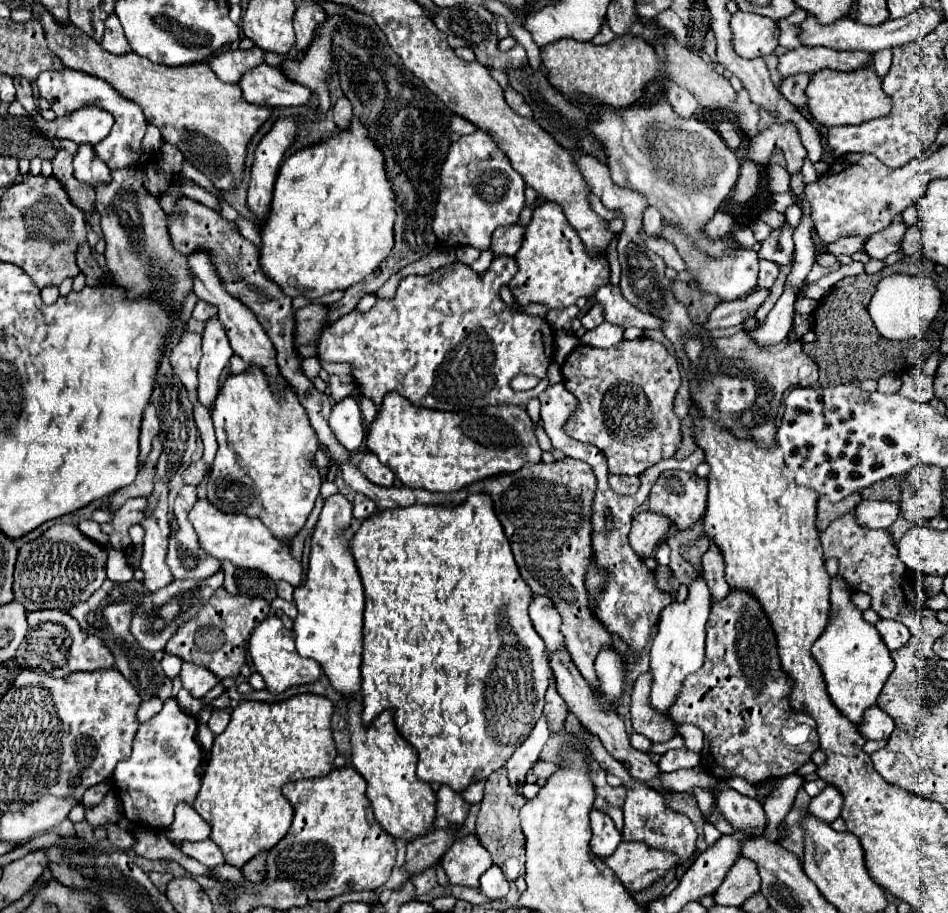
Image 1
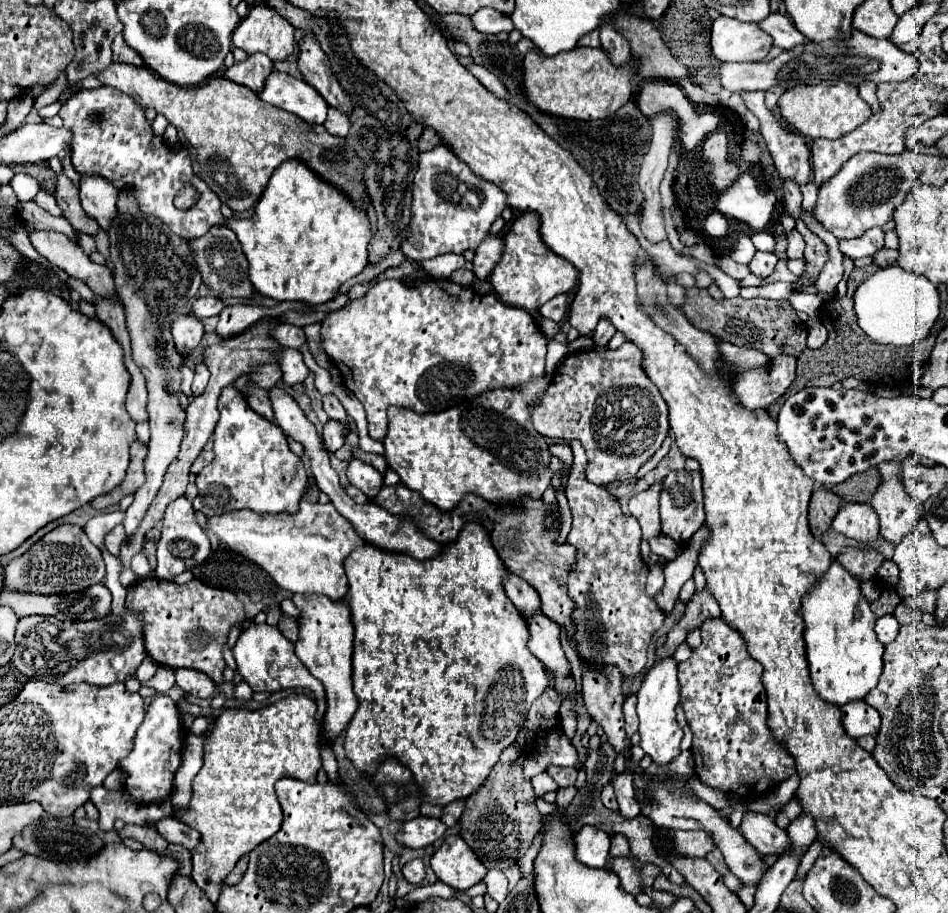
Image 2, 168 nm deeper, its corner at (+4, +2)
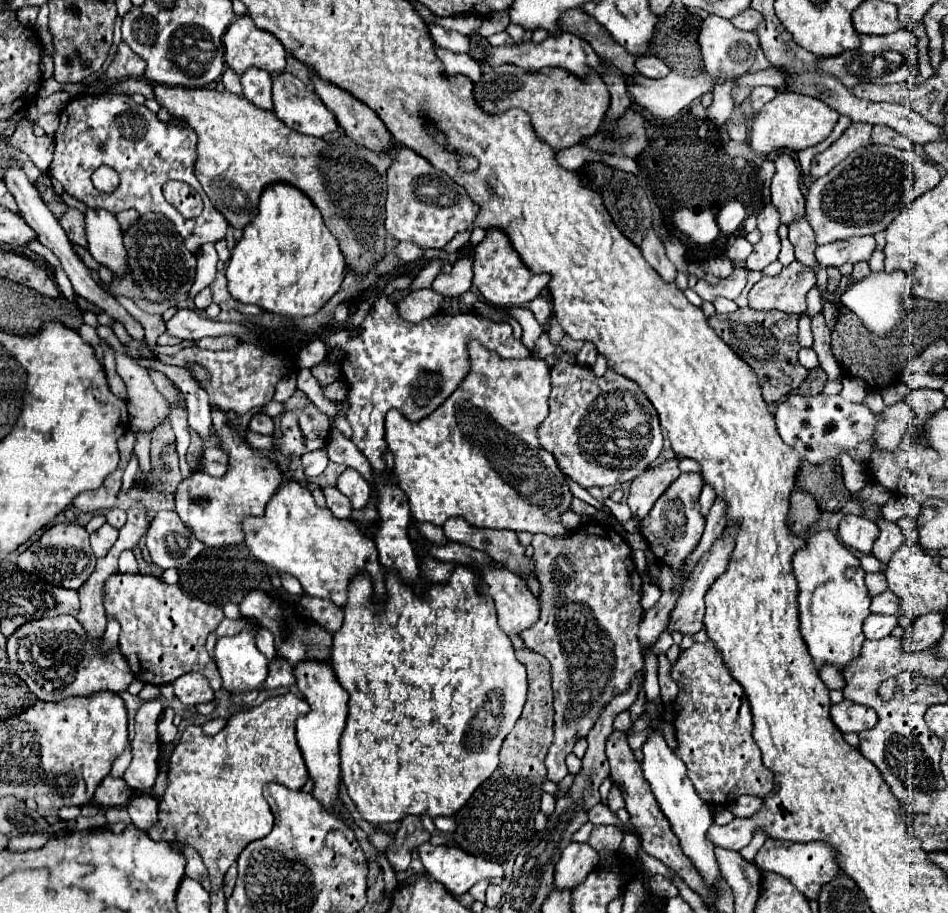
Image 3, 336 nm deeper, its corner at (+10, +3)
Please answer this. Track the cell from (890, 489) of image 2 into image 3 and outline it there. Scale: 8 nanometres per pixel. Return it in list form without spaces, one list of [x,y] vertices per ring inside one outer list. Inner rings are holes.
[[[878,518],[878,528],[880,528],[880,534],[874,542],[874,548],[872,548],[872,554],[882,560],[882,562],[888,562],[890,556],[894,554],[894,550],[898,550],[898,546],[904,542],[904,536],[902,536],[902,530],[900,530],[900,524],[898,522],[890,522],[886,518]]]

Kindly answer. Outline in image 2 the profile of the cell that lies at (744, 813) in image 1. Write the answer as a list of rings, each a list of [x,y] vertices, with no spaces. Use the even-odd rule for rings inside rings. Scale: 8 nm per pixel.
[[[746,813],[742,819],[742,835],[760,851],[762,857],[768,855],[782,855],[788,851],[788,833],[782,831],[772,815],[760,813]]]

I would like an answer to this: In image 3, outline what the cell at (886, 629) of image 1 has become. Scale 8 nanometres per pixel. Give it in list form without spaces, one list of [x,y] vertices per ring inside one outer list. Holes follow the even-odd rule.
[[[870,614],[864,622],[864,634],[870,640],[880,640],[890,636],[894,626],[898,624],[896,616],[884,616],[884,614]]]

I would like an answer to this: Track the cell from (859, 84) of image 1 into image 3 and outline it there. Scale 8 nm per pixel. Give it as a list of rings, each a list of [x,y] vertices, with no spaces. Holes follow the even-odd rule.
[[[784,90],[778,92],[776,98],[770,100],[766,106],[762,106],[762,110],[756,114],[750,132],[750,146],[760,154],[774,154],[780,150],[800,152],[804,148],[824,142],[830,136],[832,128],[836,126],[838,118],[840,114],[822,100]]]

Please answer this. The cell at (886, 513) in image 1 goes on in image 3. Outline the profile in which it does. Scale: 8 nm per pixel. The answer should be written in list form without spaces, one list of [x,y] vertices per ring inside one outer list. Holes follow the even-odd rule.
[[[846,514],[838,524],[838,534],[848,548],[858,552],[870,552],[878,536],[878,526],[864,516]]]

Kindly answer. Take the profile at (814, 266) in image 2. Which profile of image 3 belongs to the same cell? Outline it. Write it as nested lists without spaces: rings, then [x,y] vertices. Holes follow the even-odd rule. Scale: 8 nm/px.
[[[794,260],[790,266],[784,266],[778,276],[764,276],[760,282],[756,282],[748,292],[748,306],[752,310],[782,310],[800,316],[806,312],[806,294],[814,284],[816,274],[802,262]]]

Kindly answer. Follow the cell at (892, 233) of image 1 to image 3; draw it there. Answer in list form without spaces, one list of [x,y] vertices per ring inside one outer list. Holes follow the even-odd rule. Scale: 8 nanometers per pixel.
[[[860,236],[860,238],[844,238],[838,242],[830,242],[816,248],[816,260],[822,266],[842,266],[846,262],[860,262],[868,260],[876,248],[874,236]]]

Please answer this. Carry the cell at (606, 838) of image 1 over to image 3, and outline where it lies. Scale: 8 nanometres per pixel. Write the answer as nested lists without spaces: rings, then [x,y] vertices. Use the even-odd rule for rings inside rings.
[[[572,842],[564,848],[556,874],[554,874],[554,886],[556,888],[576,888],[598,864],[598,852],[590,844]]]

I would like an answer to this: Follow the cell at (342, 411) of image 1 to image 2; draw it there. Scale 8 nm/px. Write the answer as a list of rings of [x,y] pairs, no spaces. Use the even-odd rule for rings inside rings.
[[[328,421],[324,425],[324,435],[322,437],[324,437],[324,447],[330,453],[334,453],[336,449],[340,449],[346,443],[344,433],[342,433],[342,423],[338,423],[338,421]]]

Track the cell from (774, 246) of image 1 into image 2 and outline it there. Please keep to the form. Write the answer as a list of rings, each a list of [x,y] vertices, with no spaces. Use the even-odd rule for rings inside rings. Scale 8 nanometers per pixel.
[[[758,251],[758,253],[754,255],[754,259],[748,263],[748,269],[750,269],[750,273],[756,275],[756,277],[768,277],[768,275],[772,275],[776,263],[778,263],[776,255]]]

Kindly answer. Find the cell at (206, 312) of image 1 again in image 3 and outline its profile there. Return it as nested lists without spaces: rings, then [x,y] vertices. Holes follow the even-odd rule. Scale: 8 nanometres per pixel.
[[[210,288],[200,290],[200,292],[196,294],[196,298],[194,298],[194,304],[196,304],[198,312],[204,312],[204,310],[212,304],[212,292],[210,292]]]

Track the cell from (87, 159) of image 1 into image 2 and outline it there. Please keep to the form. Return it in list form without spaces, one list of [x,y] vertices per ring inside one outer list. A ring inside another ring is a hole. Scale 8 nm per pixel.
[[[82,177],[80,179],[80,201],[82,209],[94,219],[104,231],[116,217],[118,189],[112,187],[104,177]]]

